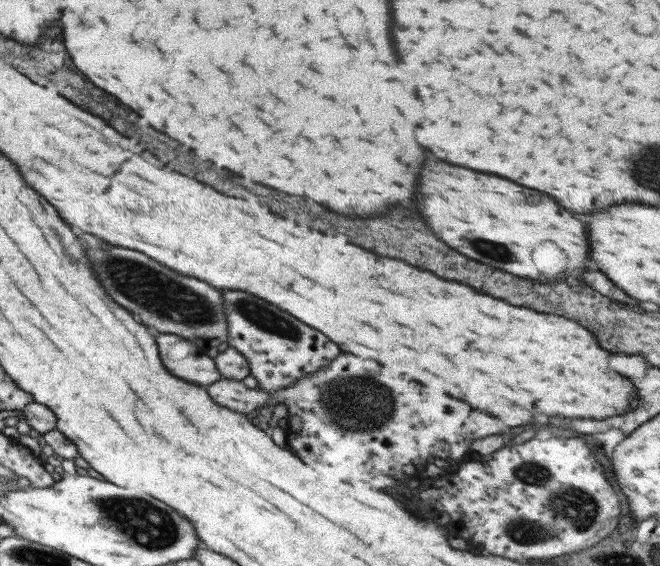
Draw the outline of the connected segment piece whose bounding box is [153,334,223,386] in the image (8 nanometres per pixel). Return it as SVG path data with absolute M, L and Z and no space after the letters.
M153 334L161 364L175 376L197 386L209 386L223 376L217 372L215 360L197 348L193 342L177 334Z

